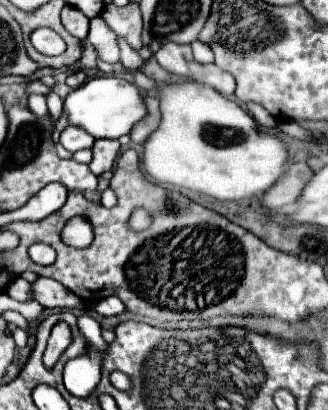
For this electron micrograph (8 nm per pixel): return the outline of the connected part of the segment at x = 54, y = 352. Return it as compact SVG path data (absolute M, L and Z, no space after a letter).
M57 322L51 330L51 338L43 356L43 362L47 368L53 368L51 364L56 364L61 354L66 350L67 346L73 342L71 338L71 328L67 322Z

